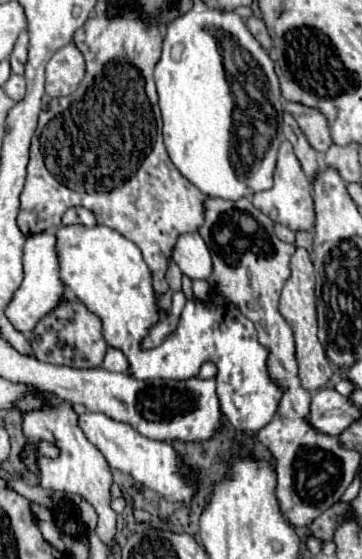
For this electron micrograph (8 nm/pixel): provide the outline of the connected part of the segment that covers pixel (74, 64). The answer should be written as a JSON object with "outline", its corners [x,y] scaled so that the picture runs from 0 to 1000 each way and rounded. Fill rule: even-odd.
{"outline":[[[207,79],[174,82],[130,114],[130,147],[124,165],[141,175],[191,172],[207,165],[218,147],[235,136],[235,111],[229,97],[213,89]]]}

